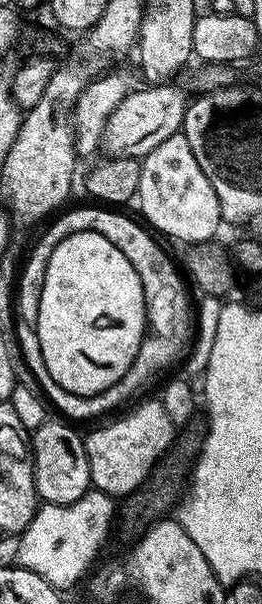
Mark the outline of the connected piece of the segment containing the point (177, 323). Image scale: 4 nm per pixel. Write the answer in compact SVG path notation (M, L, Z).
M161 247L155 248L154 251L132 251L129 249L125 251L125 256L127 261L131 261L135 273L139 273L139 281L143 285L147 330L145 340L141 343L141 348L131 365L131 369L127 369L124 377L115 381L115 385L111 385L107 395L106 393L80 395L63 389L63 385L57 384L51 377L47 365L43 365L39 337L37 336L37 324L21 323L16 332L26 363L30 367L31 373L37 378L38 388L43 392L44 398L50 404L53 402L62 411L62 413L60 412L62 416L70 415L70 417L65 416L70 420L99 418L109 407L108 399L113 403L127 402L132 395L139 394L160 371L167 370L184 353L185 346L189 343L189 330L193 327L193 311L189 308L189 291L185 288L186 280L183 275L183 280L181 280L181 275L177 272L172 257Z

